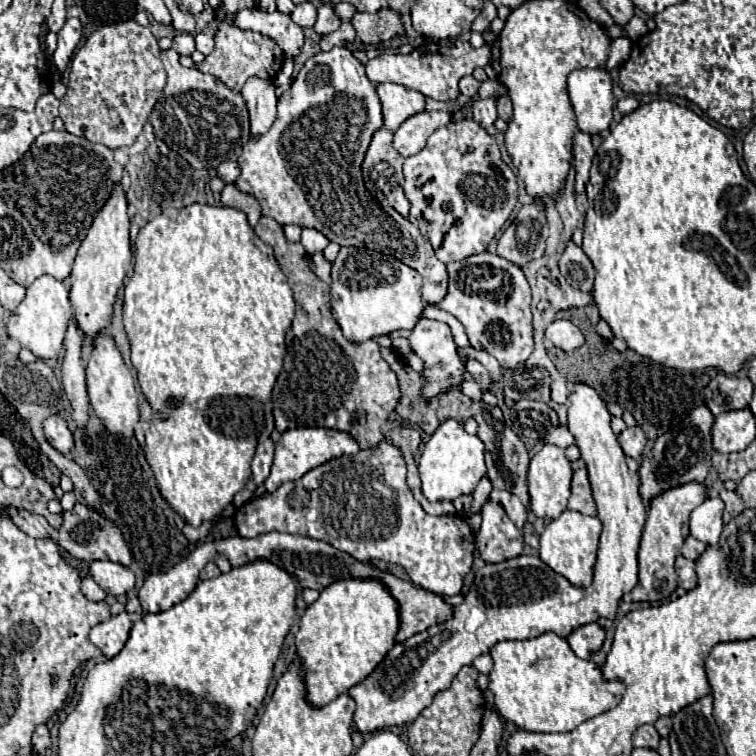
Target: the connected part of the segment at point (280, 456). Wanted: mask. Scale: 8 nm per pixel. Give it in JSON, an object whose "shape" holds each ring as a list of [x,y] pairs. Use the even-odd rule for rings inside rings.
{"shape":[[[298,427],[298,429],[288,429],[286,433],[282,433],[280,441],[276,443],[276,453],[274,453],[274,463],[272,463],[272,471],[270,477],[264,481],[264,491],[272,493],[278,489],[280,483],[284,481],[296,481],[302,475],[306,475],[310,469],[340,457],[340,455],[354,455],[358,453],[358,439],[348,433],[348,431],[334,431],[328,427]]]}

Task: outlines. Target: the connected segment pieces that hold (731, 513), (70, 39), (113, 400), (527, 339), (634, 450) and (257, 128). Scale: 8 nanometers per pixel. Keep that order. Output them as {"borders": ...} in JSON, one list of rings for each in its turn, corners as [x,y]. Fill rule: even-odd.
{"borders":[[[[722,489],[720,491],[720,499],[724,501],[726,509],[724,509],[724,523],[728,523],[732,517],[740,515],[742,511],[746,511],[746,505],[742,501],[742,497],[736,493],[736,491],[726,491]]],[[[70,17],[66,19],[64,27],[58,31],[58,47],[54,51],[54,65],[60,73],[64,73],[64,69],[68,67],[72,55],[74,55],[74,49],[76,45],[80,43],[80,37],[82,37],[82,23],[78,17]]],[[[98,333],[94,337],[94,347],[90,353],[90,361],[86,365],[86,381],[88,381],[88,395],[90,395],[90,405],[94,413],[104,421],[104,425],[120,433],[124,437],[134,433],[134,425],[138,421],[138,395],[134,389],[134,379],[124,365],[122,353],[114,341],[112,335],[108,333]]],[[[496,253],[472,255],[460,263],[448,265],[448,295],[438,303],[440,309],[454,315],[466,329],[470,345],[498,359],[504,369],[524,363],[534,351],[530,285],[520,267],[498,257]]],[[[636,425],[636,427],[628,427],[626,431],[622,431],[618,435],[618,441],[620,441],[620,447],[622,451],[632,457],[632,459],[640,459],[642,455],[642,449],[646,445],[646,437],[644,437],[644,431]]],[[[252,77],[246,81],[242,89],[242,97],[250,113],[250,135],[258,137],[260,133],[266,133],[276,119],[278,99],[274,93],[274,83]]]]}

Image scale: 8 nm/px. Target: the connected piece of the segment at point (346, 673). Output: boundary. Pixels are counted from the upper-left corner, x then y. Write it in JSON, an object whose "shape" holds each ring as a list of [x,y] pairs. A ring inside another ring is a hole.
{"shape":[[[340,579],[308,605],[296,635],[296,653],[304,663],[308,701],[322,707],[364,681],[396,643],[398,601],[380,579]]]}

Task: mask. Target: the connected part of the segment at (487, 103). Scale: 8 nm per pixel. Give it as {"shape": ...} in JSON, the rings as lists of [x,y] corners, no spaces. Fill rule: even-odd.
{"shape":[[[486,97],[486,99],[476,99],[474,105],[474,119],[482,125],[482,127],[490,127],[494,125],[494,121],[498,119],[496,113],[496,97]]]}

